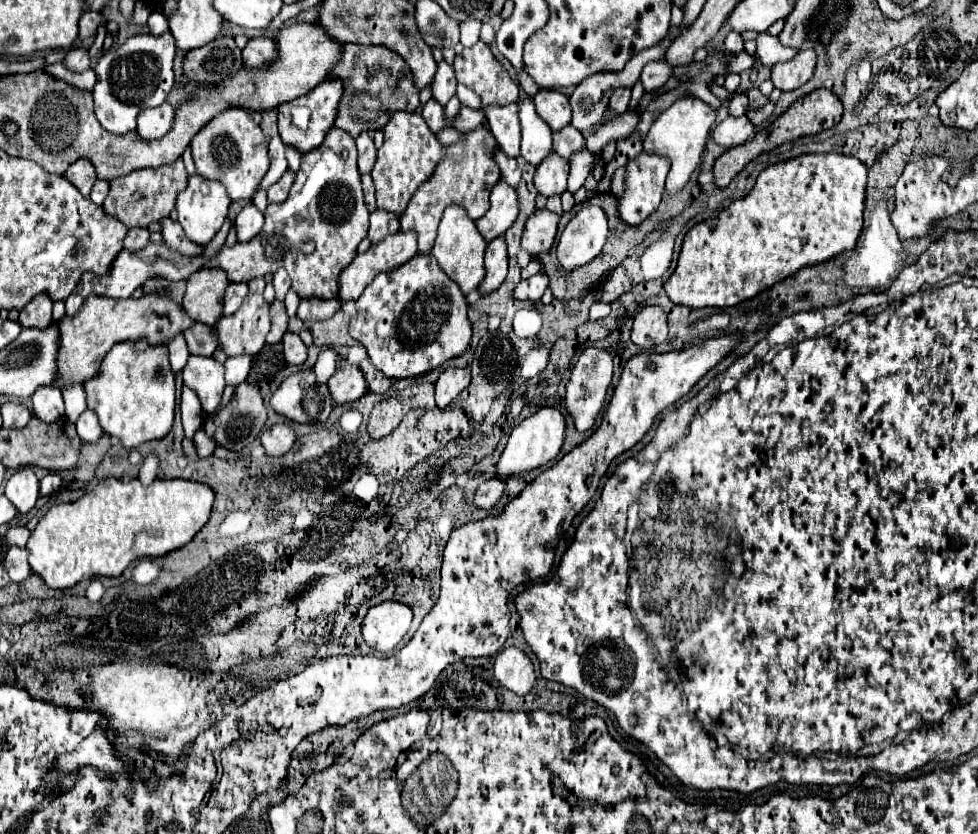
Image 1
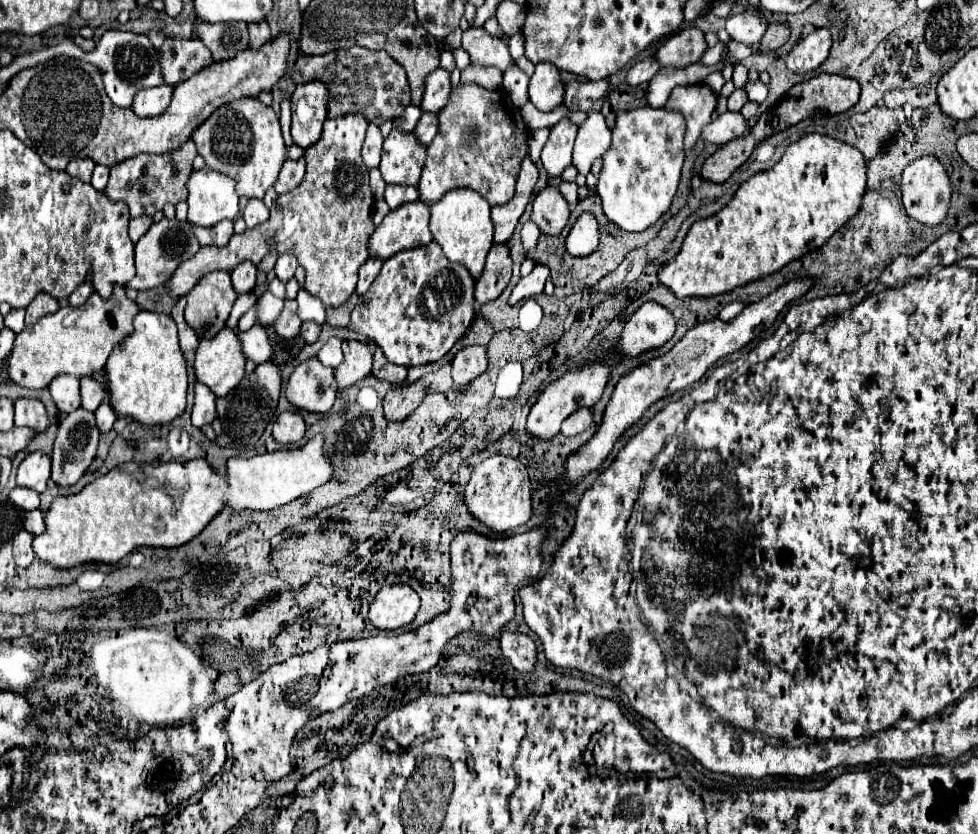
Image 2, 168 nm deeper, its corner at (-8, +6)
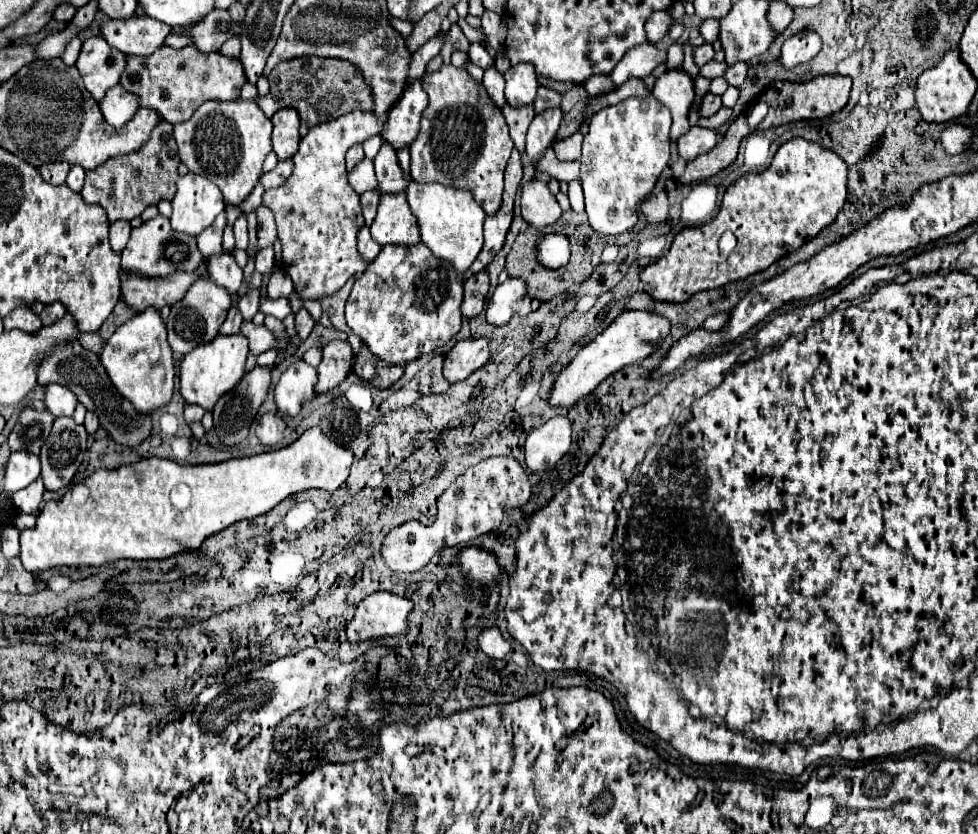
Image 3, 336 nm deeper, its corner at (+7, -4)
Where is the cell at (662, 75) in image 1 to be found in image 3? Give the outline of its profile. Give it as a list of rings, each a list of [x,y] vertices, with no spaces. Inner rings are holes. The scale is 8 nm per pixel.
[[[702,44],[702,46],[698,46],[698,48],[694,50],[694,60],[696,60],[698,66],[704,66],[704,64],[710,62],[712,58],[714,58],[714,48],[712,48],[712,44]]]

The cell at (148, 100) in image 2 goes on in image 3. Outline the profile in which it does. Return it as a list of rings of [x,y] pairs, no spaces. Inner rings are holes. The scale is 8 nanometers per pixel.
[[[114,86],[112,90],[108,90],[108,94],[98,102],[98,106],[100,112],[104,114],[104,120],[114,128],[124,126],[140,108],[138,98],[132,96],[122,86]]]

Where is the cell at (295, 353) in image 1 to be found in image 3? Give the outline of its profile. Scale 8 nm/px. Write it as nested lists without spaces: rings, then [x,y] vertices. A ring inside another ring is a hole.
[[[300,308],[300,312],[296,314],[296,330],[298,330],[298,336],[302,338],[302,340],[306,340],[308,338],[308,334],[312,332],[312,328],[314,328],[314,318],[312,318],[312,314],[306,310],[306,308]]]

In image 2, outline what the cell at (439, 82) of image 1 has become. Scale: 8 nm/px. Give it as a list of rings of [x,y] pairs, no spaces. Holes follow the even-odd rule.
[[[437,68],[427,76],[425,82],[425,94],[423,94],[423,110],[427,112],[439,112],[443,104],[447,104],[451,94],[451,72],[445,68]]]

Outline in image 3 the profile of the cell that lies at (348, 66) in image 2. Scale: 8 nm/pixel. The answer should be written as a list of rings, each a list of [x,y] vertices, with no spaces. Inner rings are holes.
[[[300,56],[286,62],[280,62],[270,74],[270,92],[266,96],[258,96],[260,110],[272,118],[280,108],[296,108],[300,116],[300,136],[312,126],[328,122],[332,118],[340,118],[352,110],[372,112],[372,94],[360,74],[350,62],[338,58],[320,58],[320,56]]]

